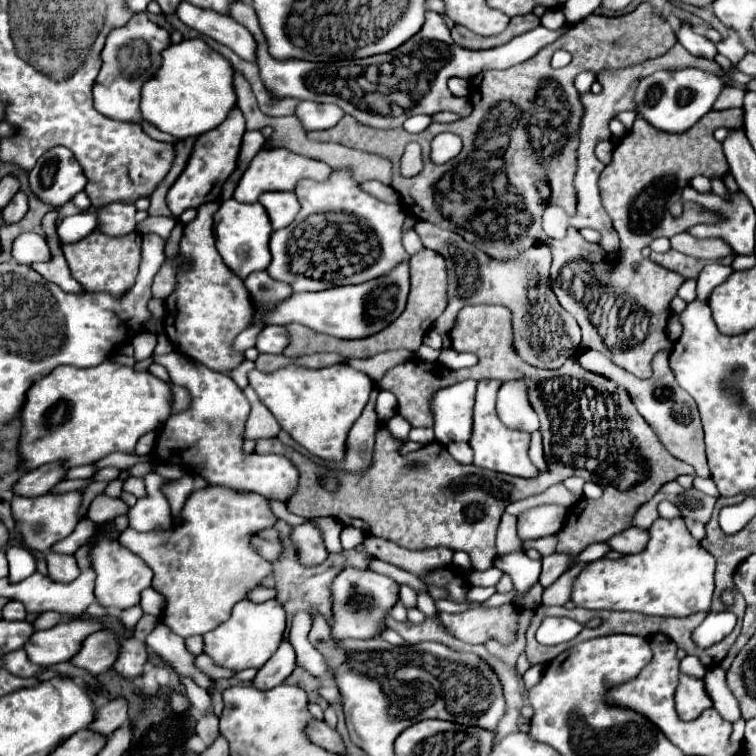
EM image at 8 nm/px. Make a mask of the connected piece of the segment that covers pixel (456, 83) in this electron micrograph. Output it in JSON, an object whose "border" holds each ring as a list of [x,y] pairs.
{"border":[[[453,77],[449,79],[449,89],[453,95],[457,97],[465,97],[469,91],[467,91],[467,81],[465,79],[459,79],[459,77]]]}

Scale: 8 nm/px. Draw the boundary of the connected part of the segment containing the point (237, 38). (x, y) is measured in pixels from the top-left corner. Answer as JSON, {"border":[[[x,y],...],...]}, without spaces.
{"border":[[[181,1],[181,5],[177,7],[177,17],[187,27],[199,31],[201,35],[207,35],[207,37],[215,39],[217,43],[227,45],[241,59],[255,61],[257,41],[233,17],[221,15],[221,13],[209,11],[209,9],[199,9],[195,5],[189,5],[187,1]]]}

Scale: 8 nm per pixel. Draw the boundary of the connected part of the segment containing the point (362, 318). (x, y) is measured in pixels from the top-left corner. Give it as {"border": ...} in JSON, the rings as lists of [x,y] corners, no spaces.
{"border":[[[401,263],[389,275],[373,279],[369,283],[345,285],[319,293],[293,293],[289,299],[285,299],[285,303],[277,303],[277,307],[269,311],[271,315],[269,319],[265,319],[265,323],[267,325],[301,323],[313,331],[321,331],[325,335],[333,335],[339,339],[365,339],[391,325],[403,313],[407,293],[409,293],[409,263]]]}

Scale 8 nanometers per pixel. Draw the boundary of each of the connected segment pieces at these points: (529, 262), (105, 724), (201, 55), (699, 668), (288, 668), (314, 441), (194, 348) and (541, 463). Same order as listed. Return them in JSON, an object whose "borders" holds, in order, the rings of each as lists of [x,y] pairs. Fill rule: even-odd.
{"borders":[[[[433,227],[431,239],[421,239],[423,245],[439,253],[447,263],[447,309],[459,311],[465,305],[493,303],[505,305],[515,315],[515,347],[519,355],[541,369],[559,369],[581,343],[581,329],[573,317],[557,303],[549,287],[551,253],[545,245],[531,247],[513,261],[495,261],[467,243],[461,235]]],[[[113,699],[105,703],[103,707],[97,709],[97,719],[89,725],[89,731],[101,733],[101,735],[111,735],[117,731],[125,721],[127,721],[127,701],[125,699]]],[[[185,39],[177,45],[169,45],[161,51],[161,59],[161,67],[141,87],[143,121],[179,141],[203,135],[221,125],[237,101],[231,83],[231,63],[215,53],[203,39]]],[[[687,655],[687,657],[681,659],[679,671],[681,671],[683,675],[695,677],[695,679],[703,679],[703,675],[707,673],[707,669],[701,665],[701,661],[699,661],[697,657],[693,657],[693,655]]],[[[283,641],[275,651],[275,655],[257,671],[253,679],[253,687],[261,691],[273,689],[281,685],[291,675],[293,669],[295,669],[295,651],[289,645],[289,641]]],[[[287,365],[273,373],[253,369],[249,373],[249,385],[255,389],[261,403],[275,415],[283,431],[311,455],[335,463],[345,459],[345,439],[361,415],[373,387],[365,373],[359,373],[349,365],[331,365],[323,369]]],[[[205,203],[197,209],[197,217],[185,225],[181,237],[181,271],[177,271],[177,287],[169,299],[173,299],[173,317],[169,315],[167,335],[171,343],[187,357],[207,365],[213,371],[231,371],[243,361],[241,353],[231,349],[233,339],[249,327],[253,317],[253,305],[249,305],[249,291],[243,281],[221,261],[215,249],[213,213],[219,203]]],[[[533,431],[531,433],[531,443],[529,443],[529,459],[537,469],[545,469],[545,459],[543,459],[543,447],[541,447],[541,433]]]]}

